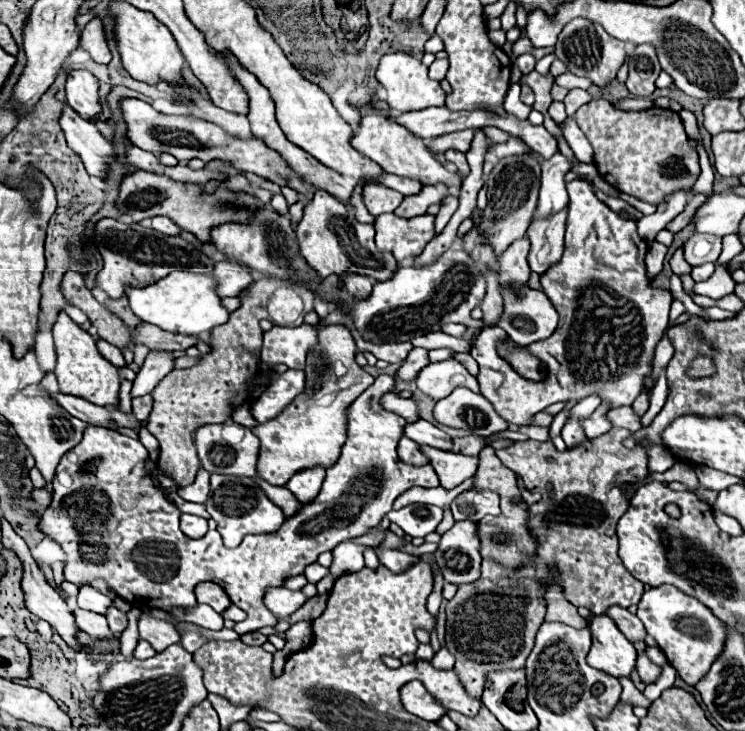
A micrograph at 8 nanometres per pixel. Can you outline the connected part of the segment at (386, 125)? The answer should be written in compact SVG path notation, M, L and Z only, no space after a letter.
M370 106L366 112L362 112L360 118L360 130L352 136L352 146L362 152L364 156L372 158L376 164L382 166L384 172L388 174L396 174L396 176L406 176L412 180L426 184L436 184L436 182L444 182L448 188L458 190L460 188L460 176L454 172L448 172L436 158L432 152L428 152L428 148L424 146L422 138L416 138L412 132L404 130L404 126L396 124L388 114L378 112L374 106Z

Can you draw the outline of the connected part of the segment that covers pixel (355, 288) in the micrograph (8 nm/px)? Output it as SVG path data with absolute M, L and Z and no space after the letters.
M348 274L346 276L346 290L348 294L352 292L352 298L368 298L368 294L372 292L372 278L366 276L358 276L358 274Z

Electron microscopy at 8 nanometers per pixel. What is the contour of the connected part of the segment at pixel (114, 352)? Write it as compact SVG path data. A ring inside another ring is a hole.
M98 340L96 344L98 344L100 354L102 354L102 356L112 364L112 366L116 366L116 368L124 368L124 366L126 366L124 356L122 356L122 352L120 352L116 346L112 346L112 344L104 342L104 340Z

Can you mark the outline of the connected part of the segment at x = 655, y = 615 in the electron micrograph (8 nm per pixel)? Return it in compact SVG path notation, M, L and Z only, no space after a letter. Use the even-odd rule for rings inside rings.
M662 584L644 592L638 604L638 618L688 686L696 686L696 682L708 674L712 662L716 662L716 656L720 656L720 650L724 650L724 624L702 602L686 596L670 584ZM696 624L700 624L698 630L694 628Z

